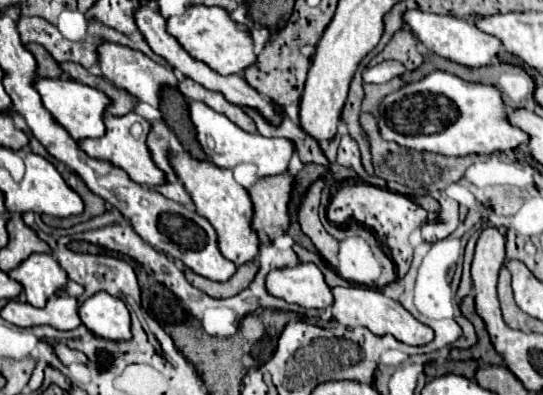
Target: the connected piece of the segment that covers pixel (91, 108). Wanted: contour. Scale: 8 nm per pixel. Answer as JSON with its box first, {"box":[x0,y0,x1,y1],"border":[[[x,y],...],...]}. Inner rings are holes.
{"box":[36,77,112,139],"border":[[[58,77],[58,79],[40,79],[36,81],[36,89],[42,95],[42,103],[44,107],[54,115],[54,119],[76,139],[90,139],[90,137],[102,137],[106,133],[106,125],[104,125],[104,115],[106,115],[106,107],[112,103],[108,95],[104,95],[102,91],[88,87],[84,83],[72,81],[68,77]]]}

